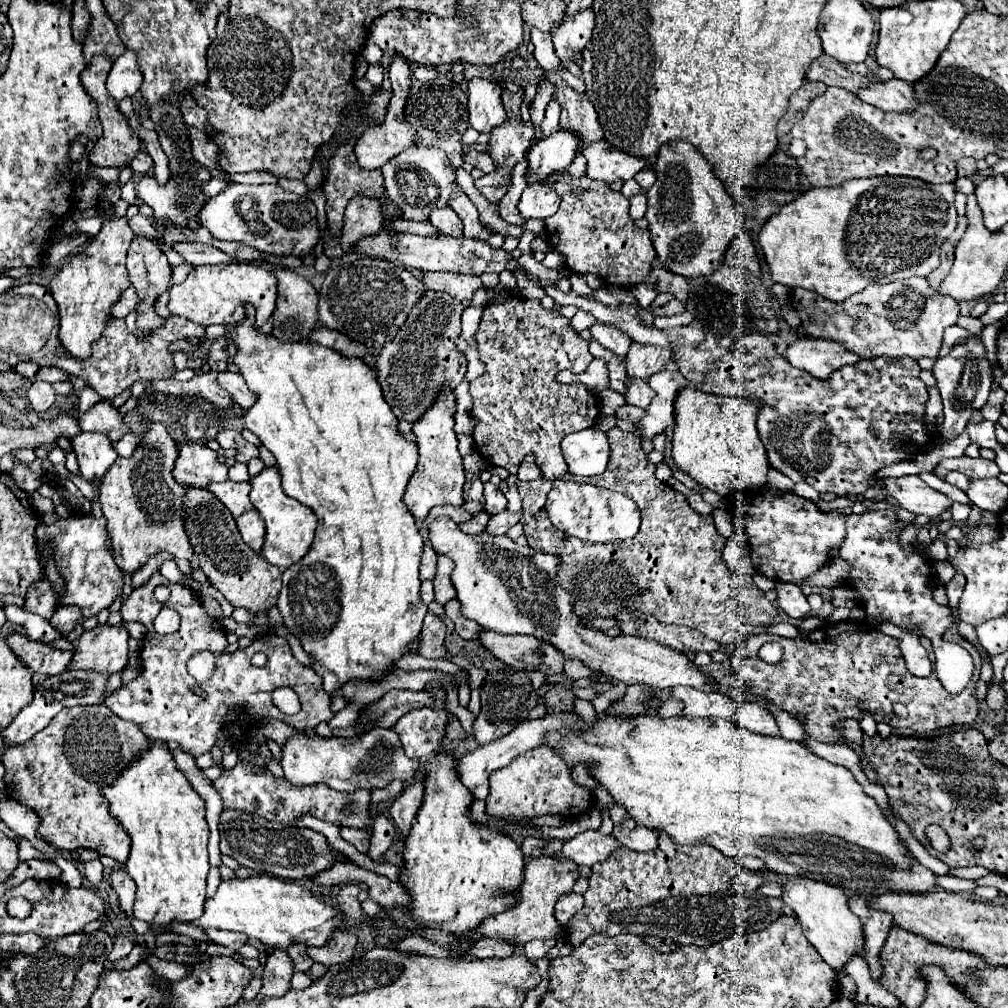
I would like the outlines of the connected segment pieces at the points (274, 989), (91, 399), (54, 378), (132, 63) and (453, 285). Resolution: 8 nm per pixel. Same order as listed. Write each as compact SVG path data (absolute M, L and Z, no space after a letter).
M275 949L267 963L263 965L263 987L259 989L255 999L263 997L279 997L291 989L291 977L293 977L293 961L285 951Z
M83 387L77 395L79 395L79 405L75 407L75 413L85 413L99 401L99 395L91 387Z
M41 367L39 373L35 375L35 381L47 381L47 383L57 383L57 381L67 381L69 375L57 367Z
M129 49L113 61L113 67L107 77L107 91L115 101L121 101L125 97L133 97L139 91L139 85L143 81L143 75L137 65L137 55Z
M425 273L425 287L431 291L443 291L459 303L469 303L477 289L483 289L483 283L477 275L459 275L459 273Z

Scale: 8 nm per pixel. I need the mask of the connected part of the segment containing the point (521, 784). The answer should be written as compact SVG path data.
M537 747L515 757L507 767L493 771L489 783L491 791L485 799L487 813L491 817L513 821L517 827L529 827L525 821L541 815L571 819L593 807L593 795L571 781L571 769L551 747Z

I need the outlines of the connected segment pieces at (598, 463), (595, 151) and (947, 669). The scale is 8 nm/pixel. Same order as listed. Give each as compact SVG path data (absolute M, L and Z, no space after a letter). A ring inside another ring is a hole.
M597 427L567 435L561 441L561 451L567 461L567 471L571 475L593 477L607 467L609 443L607 435Z
M597 141L593 145L587 145L583 149L583 155L587 159L587 177L599 179L605 183L613 181L627 181L637 171L645 167L645 159L627 155L615 147L611 147L607 141Z
M933 643L933 651L937 657L935 673L941 685L949 693L961 693L973 675L973 659L971 655L957 643Z

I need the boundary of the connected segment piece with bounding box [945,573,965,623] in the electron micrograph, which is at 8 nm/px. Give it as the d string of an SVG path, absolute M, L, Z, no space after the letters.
M955 573L955 575L953 575L953 579L945 585L947 599L949 599L949 603L947 603L947 605L951 605L951 615L953 615L955 623L959 623L959 617L957 617L957 615L959 615L959 613L957 613L957 605L959 605L959 601L963 593L963 587L965 587L965 577L963 577L961 573Z

